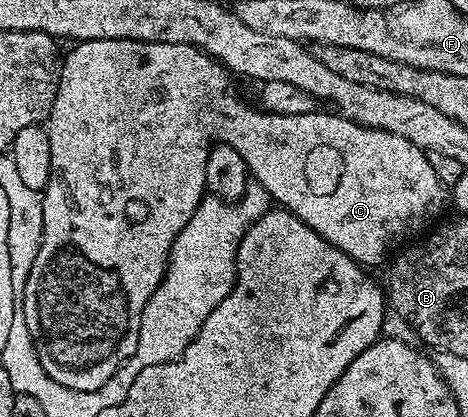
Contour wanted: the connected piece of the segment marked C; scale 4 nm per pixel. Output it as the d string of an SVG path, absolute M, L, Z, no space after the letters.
M83 40L74 43L72 47L69 57L66 60L64 57L60 65L57 97L52 110L47 113L47 131L51 142L51 174L42 198L42 242L38 253L33 257L33 265L27 274L25 293L19 302L41 369L55 382L59 382L59 386L67 386L76 392L99 390L99 386L106 384L120 370L122 364L135 354L136 323L141 310L164 276L165 263L169 260L169 251L179 230L187 224L191 214L195 214L199 202L206 195L209 149L213 141L233 147L243 161L248 175L260 184L276 203L278 200L281 203L278 205L284 211L298 216L308 228L315 230L329 244L333 244L341 252L346 252L352 260L362 266L377 264L385 255L388 257L394 251L393 243L401 246L410 238L416 237L416 232L428 222L429 216L439 215L441 207L447 204L446 185L441 184L439 178L435 178L435 170L431 170L431 162L427 162L425 152L407 142L407 138L378 128L364 128L361 124L351 122L329 110L318 110L311 114L279 114L258 110L256 107L248 108L233 89L235 80L229 69L212 60L208 54L199 51L195 46L145 44L142 40Z

